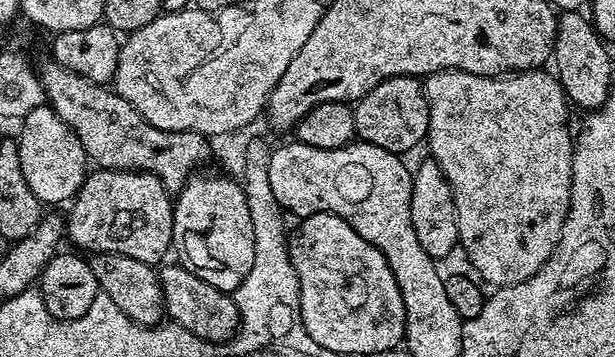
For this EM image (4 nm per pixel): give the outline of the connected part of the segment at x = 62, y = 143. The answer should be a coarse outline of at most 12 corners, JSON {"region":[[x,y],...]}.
{"region":[[48,106],[20,121],[19,166],[45,206],[87,175],[75,130]]}

